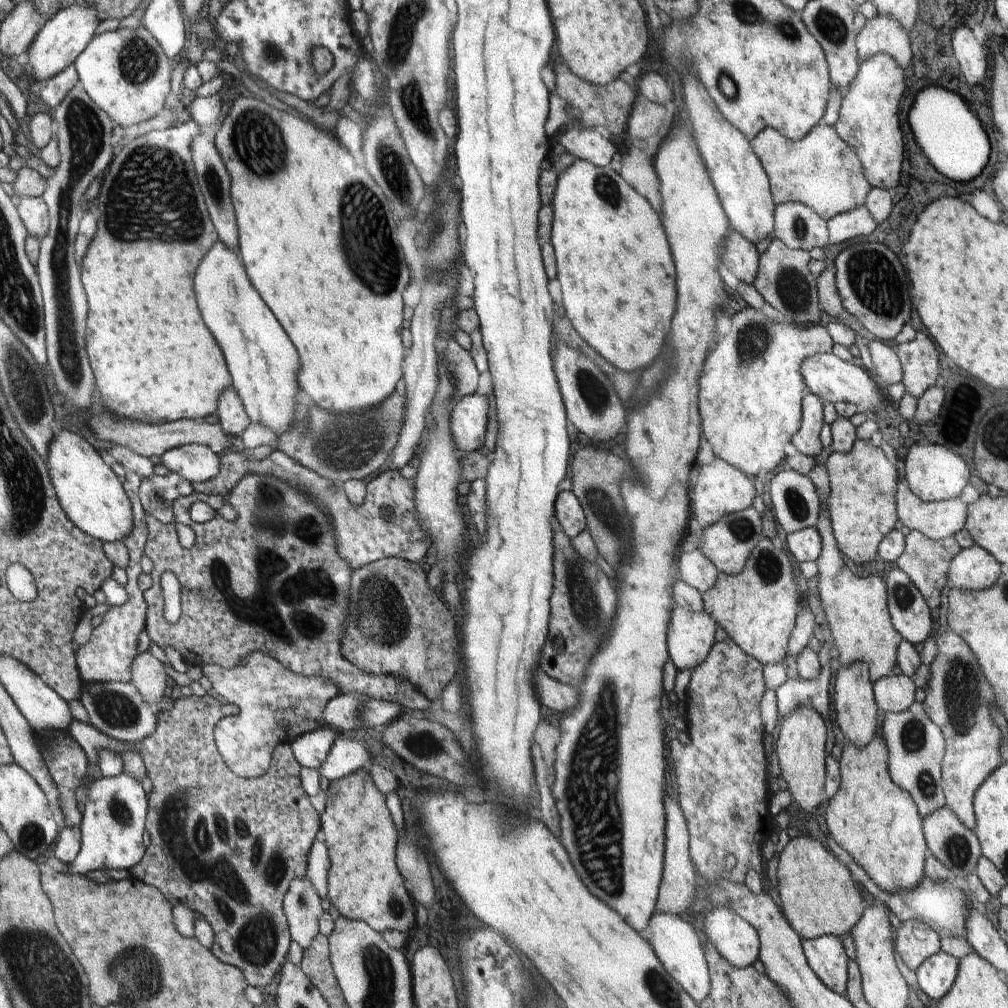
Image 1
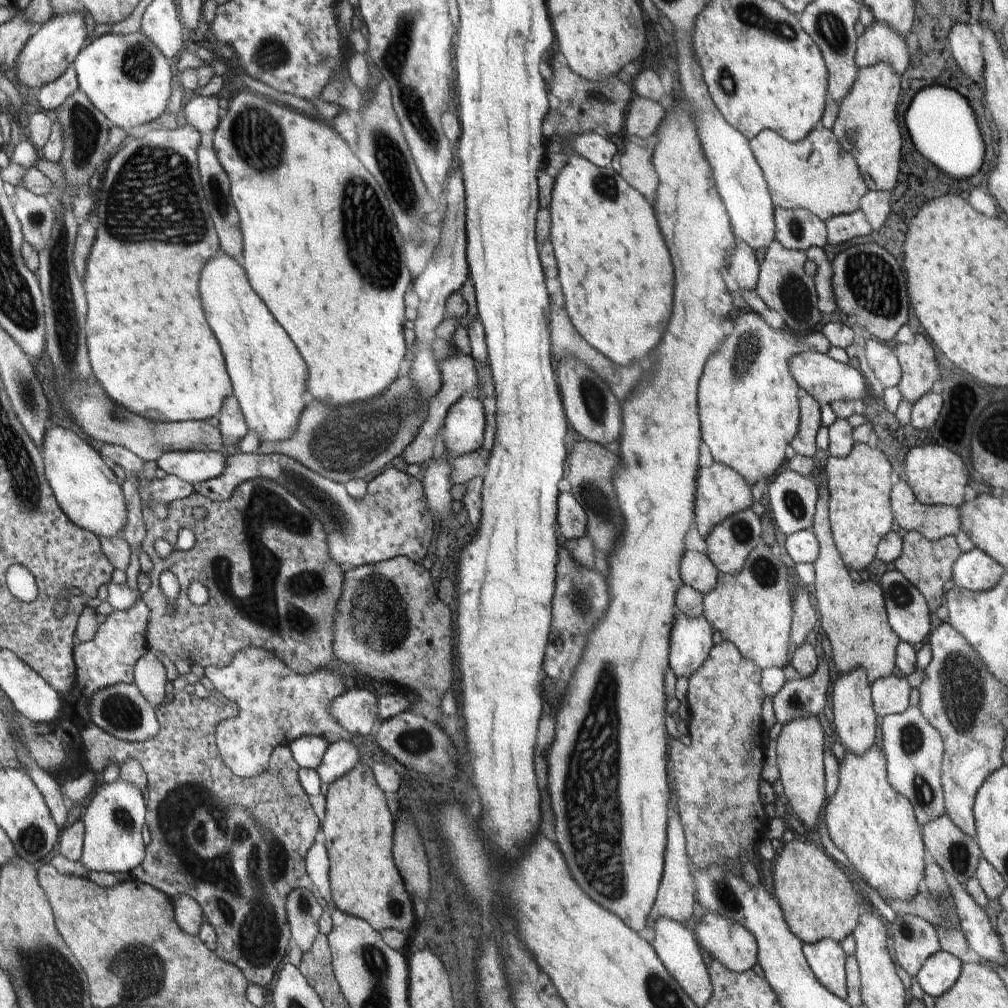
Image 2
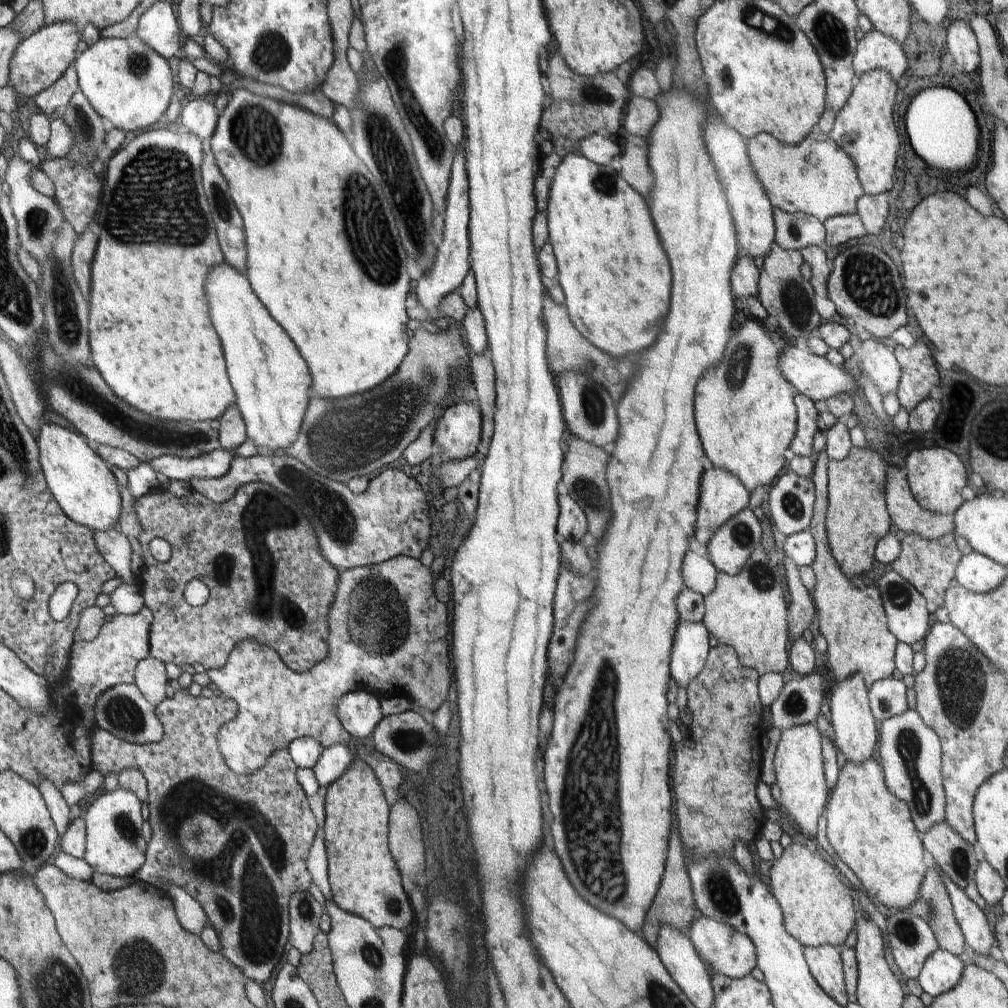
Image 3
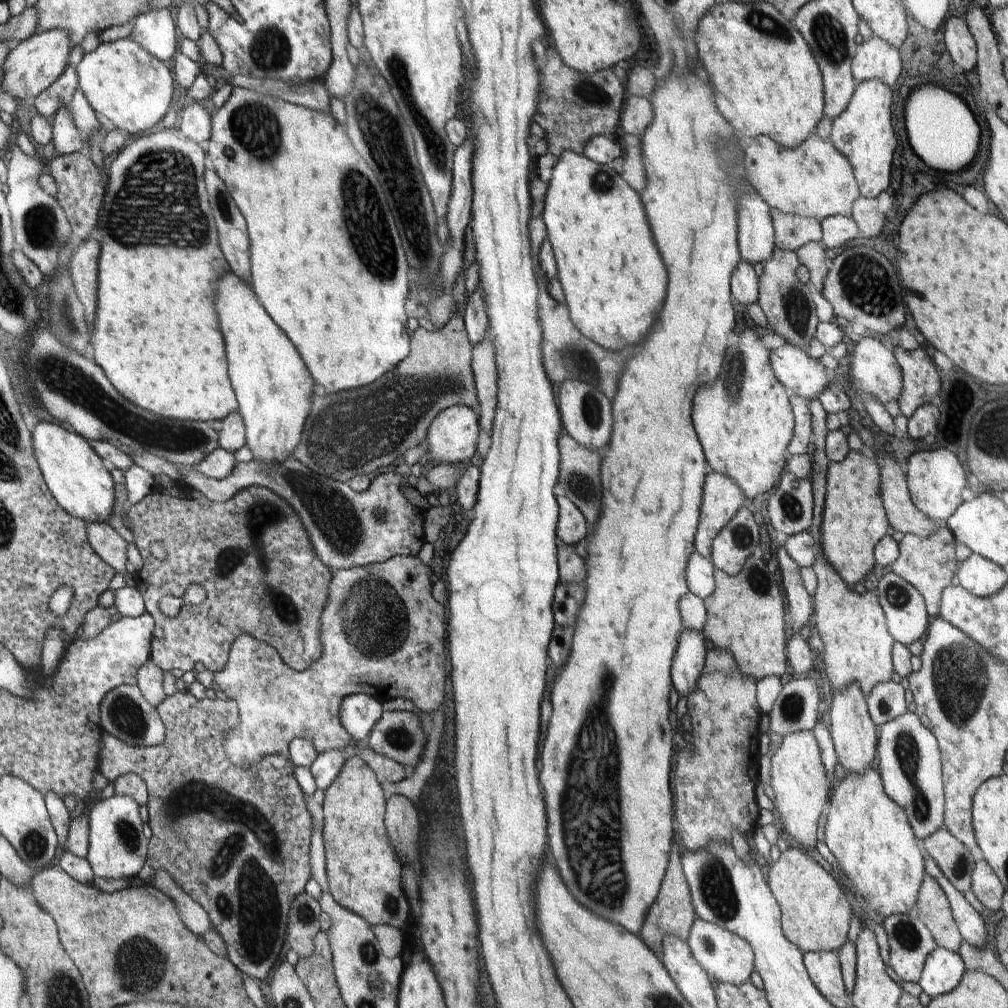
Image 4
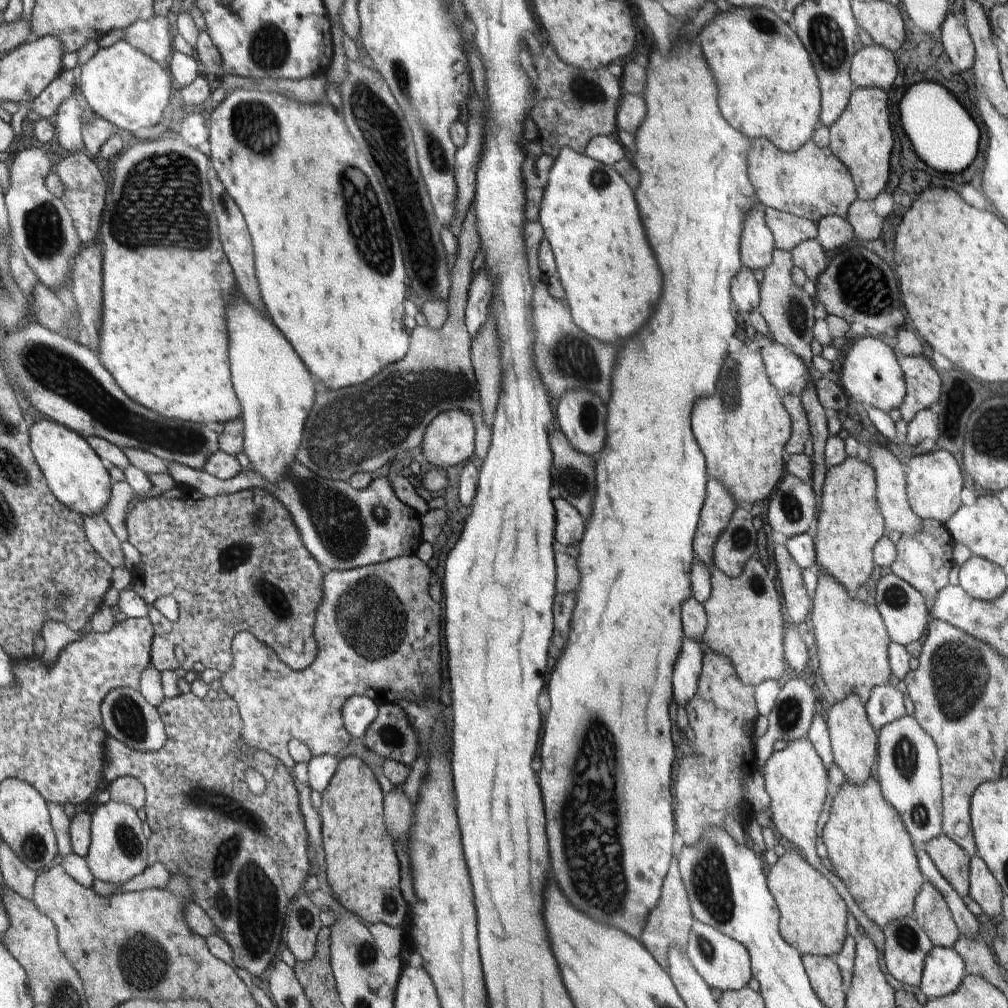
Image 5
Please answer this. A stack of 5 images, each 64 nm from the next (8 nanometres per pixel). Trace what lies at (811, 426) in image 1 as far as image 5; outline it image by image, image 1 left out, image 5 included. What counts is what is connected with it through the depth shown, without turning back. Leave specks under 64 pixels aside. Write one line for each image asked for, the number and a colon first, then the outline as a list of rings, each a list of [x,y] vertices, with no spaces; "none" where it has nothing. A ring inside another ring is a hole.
2: [[[799,392],[799,428],[795,438],[789,442],[789,452],[791,454],[799,454],[805,458],[813,458],[813,454],[817,452],[815,448],[815,434],[821,428],[821,408],[819,402],[813,400],[813,396],[809,396],[807,392]]]
3: [[[797,394],[793,398],[793,402],[795,402],[795,412],[797,412],[797,428],[795,428],[795,436],[789,444],[789,456],[809,458],[813,436],[819,430],[817,428],[819,426],[819,414],[807,396]]]
4: [[[789,394],[789,404],[791,404],[795,428],[793,428],[793,438],[787,444],[787,456],[803,456],[807,454],[807,444],[811,442],[811,436],[813,436],[811,412],[809,412],[807,400],[795,394]]]
5: [[[783,396],[783,398],[785,398],[783,408],[787,410],[791,420],[791,438],[785,444],[785,456],[799,456],[805,450],[805,442],[811,438],[809,424],[799,396]]]

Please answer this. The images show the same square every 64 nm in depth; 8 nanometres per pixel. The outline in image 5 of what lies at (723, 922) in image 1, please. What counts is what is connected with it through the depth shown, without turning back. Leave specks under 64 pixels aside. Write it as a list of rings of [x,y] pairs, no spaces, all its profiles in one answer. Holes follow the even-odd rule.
[[[699,920],[693,922],[689,930],[689,940],[685,946],[685,954],[691,962],[691,966],[701,974],[701,978],[707,982],[707,986],[717,994],[725,990],[741,990],[751,980],[751,962],[747,950],[733,938],[721,934],[719,930],[701,924]]]

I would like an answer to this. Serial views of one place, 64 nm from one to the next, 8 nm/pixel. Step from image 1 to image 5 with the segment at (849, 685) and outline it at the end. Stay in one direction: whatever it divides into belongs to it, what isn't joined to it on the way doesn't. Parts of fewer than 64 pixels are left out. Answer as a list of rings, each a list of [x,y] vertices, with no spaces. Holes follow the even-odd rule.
[[[849,694],[841,702],[831,702],[827,706],[827,732],[829,732],[829,746],[833,750],[833,764],[843,772],[845,782],[851,784],[863,784],[871,774],[875,774],[875,762],[877,762],[877,736],[871,728],[865,704],[859,700],[857,694]]]

